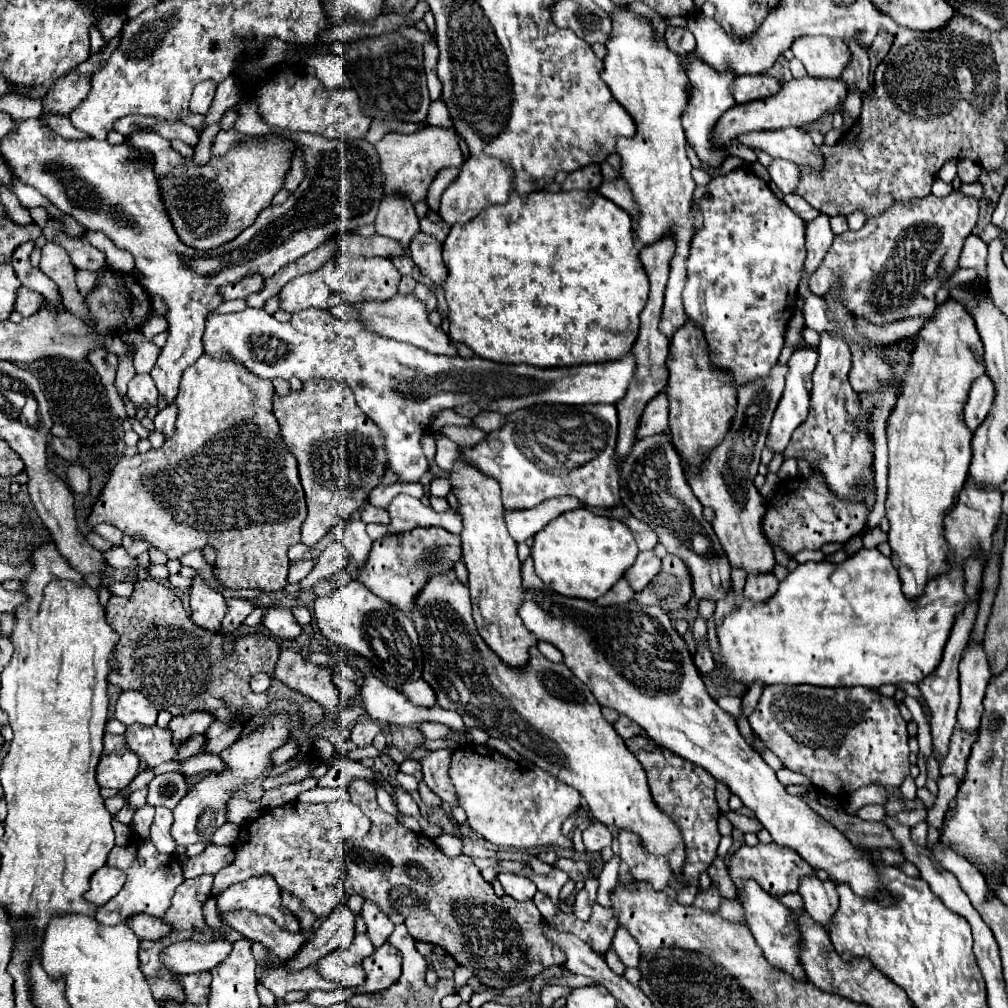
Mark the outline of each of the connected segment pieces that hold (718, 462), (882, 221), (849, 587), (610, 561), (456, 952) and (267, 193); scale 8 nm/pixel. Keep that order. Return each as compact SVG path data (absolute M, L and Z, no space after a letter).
M776 364L776 368L772 368L772 372L764 376L764 380L752 380L752 384L744 384L744 388L740 388L736 416L732 418L732 432L728 432L728 436L716 448L712 448L712 456L704 460L700 476L686 474L686 480L700 504L714 510L712 528L728 556L730 566L738 566L746 570L746 574L772 572L776 564L772 546L764 538L760 526L766 512L764 500L754 488L752 480L758 474L760 452L764 448L768 426L784 390L786 372L788 366Z
M950 192L944 198L930 194L908 204L894 204L888 212L866 220L858 232L848 230L834 238L818 270L810 276L812 292L824 298L824 292L840 278L848 312L876 326L908 316L930 316L936 310L936 292L940 290L938 268L956 272L962 244L972 234L978 212L978 200L960 192Z
M964 486L958 502L954 504L952 512L948 512L948 516L944 518L946 530L944 530L944 538L948 540L948 564L950 570L936 576L932 582L926 584L926 592L922 596L918 596L916 600L908 600L902 590L900 590L900 578L896 568L892 566L890 558L886 558L884 554L880 554L876 548L868 550L862 548L860 552L856 552L854 556L846 558L840 564L832 564L828 560L822 562L806 562L806 564L798 564L798 568L794 572L788 574L788 578L784 582L780 582L778 592L764 604L754 604L748 598L744 600L744 604L738 610L732 610L732 614L728 614L724 618L724 624L718 628L718 640L720 640L720 648L722 648L722 664L724 668L732 674L734 680L742 682L742 684L752 684L756 680L760 680L764 686L768 684L812 684L812 686L866 686L866 688L880 688L884 684L904 684L904 682L912 682L918 684L924 676L932 674L936 670L936 664L940 664L940 656L944 650L944 644L950 636L952 624L956 620L956 616L960 614L960 608L964 608L964 604L968 604L968 594L964 592L964 560L970 560L972 556L976 556L976 552L984 548L984 552L988 552L988 560L990 560L990 552L992 552L992 534L996 532L998 524L1002 520L1002 492L998 488L976 488L976 486Z
M588 508L560 514L534 536L534 568L538 578L568 598L598 600L636 560L638 546L632 532L614 518L598 516Z
M354 780L350 784L350 796L352 802L372 820L372 828L366 838L346 842L342 846L342 860L348 870L344 890L348 896L360 894L364 900L372 900L384 914L402 914L404 924L414 940L440 946L460 966L470 968L474 976L478 976L480 982L490 988L506 988L524 980L534 980L546 968L562 966L566 962L566 956L560 952L560 948L544 938L542 916L532 900L518 902L510 896L498 898L492 890L492 884L486 882L480 870L474 866L472 858L464 854L458 858L448 858L430 838L402 826L394 816L386 814L378 806L374 788L368 782Z
M268 136L258 142L236 144L226 156L220 160L212 158L206 166L196 166L188 160L188 168L172 170L162 178L160 192L180 240L196 250L212 250L234 240L268 208L274 194L282 188L290 160L292 140Z

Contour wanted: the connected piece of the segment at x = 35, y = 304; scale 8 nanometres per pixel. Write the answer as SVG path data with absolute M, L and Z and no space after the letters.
M20 288L20 290L18 290L18 298L16 298L16 308L14 308L10 320L12 320L12 322L22 322L24 318L36 314L36 312L42 308L44 302L46 302L46 300L44 300L42 294L32 292L32 290L28 290L28 288Z

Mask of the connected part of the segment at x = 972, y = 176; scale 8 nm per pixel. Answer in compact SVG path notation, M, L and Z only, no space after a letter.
M960 160L960 162L958 162L958 178L960 178L964 184L976 182L978 176L980 176L980 172L982 172L982 168L980 168L976 162L972 162L972 160Z

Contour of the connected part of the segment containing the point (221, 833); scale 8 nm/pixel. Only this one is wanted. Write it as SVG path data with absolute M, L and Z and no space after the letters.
M226 822L214 836L212 836L212 844L234 844L238 840L238 834L240 834L240 826L232 824L232 822Z

